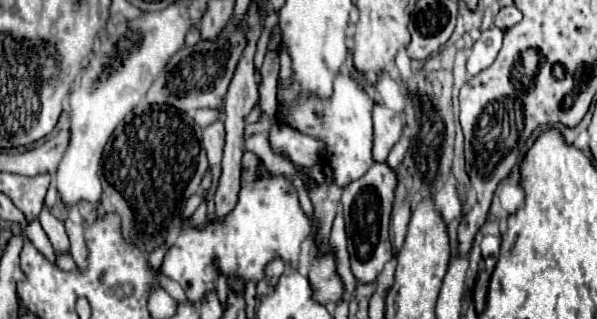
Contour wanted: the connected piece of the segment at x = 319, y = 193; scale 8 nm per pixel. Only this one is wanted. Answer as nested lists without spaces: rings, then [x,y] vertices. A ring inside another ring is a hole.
[[[293,164],[295,166],[295,172],[297,176],[307,184],[309,188],[309,198],[313,202],[313,208],[315,208],[315,216],[319,220],[319,238],[321,238],[321,250],[325,250],[325,242],[329,238],[329,232],[331,232],[331,224],[333,224],[333,218],[335,218],[335,212],[337,212],[337,206],[339,206],[339,200],[341,200],[341,188],[337,184],[315,184],[315,186],[309,186],[309,176],[303,172],[301,166]]]

